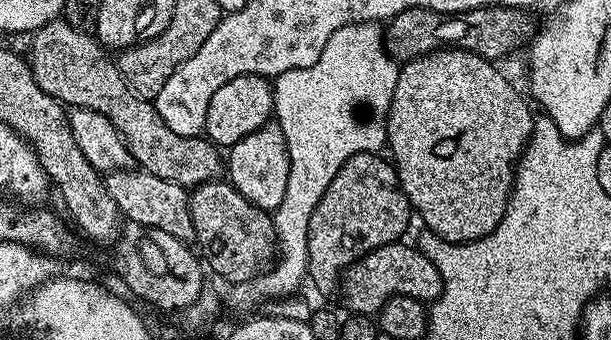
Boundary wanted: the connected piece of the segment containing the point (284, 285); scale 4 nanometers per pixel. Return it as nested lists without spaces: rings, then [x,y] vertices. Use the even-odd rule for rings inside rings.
[[[359,22],[339,28],[311,68],[288,70],[272,79],[275,125],[287,140],[291,164],[287,196],[271,214],[279,257],[257,277],[236,283],[230,289],[231,309],[249,310],[260,302],[268,304],[301,290],[301,281],[304,283],[309,273],[307,228],[311,212],[323,200],[323,192],[335,180],[335,172],[351,156],[376,154],[386,145],[385,120],[398,73],[398,63],[385,48],[382,27],[376,22]]]

